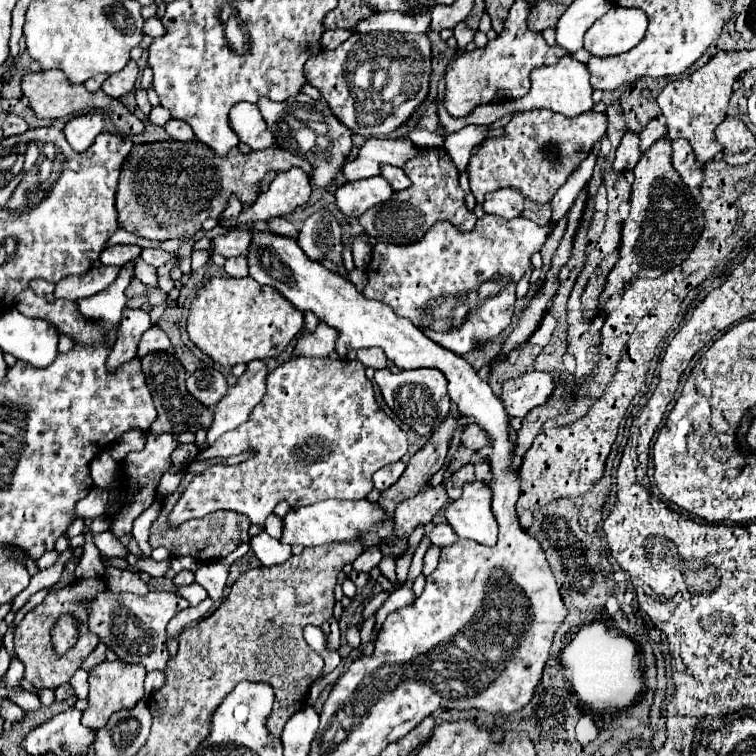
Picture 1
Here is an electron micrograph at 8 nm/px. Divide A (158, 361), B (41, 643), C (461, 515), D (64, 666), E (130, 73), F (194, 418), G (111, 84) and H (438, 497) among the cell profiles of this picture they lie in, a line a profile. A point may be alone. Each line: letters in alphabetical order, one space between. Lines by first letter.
A F
B D
C
E G
H

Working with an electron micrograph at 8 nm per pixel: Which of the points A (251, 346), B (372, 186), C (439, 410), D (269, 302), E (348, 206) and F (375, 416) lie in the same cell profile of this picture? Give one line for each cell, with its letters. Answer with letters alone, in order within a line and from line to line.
A D
B E
C
F

